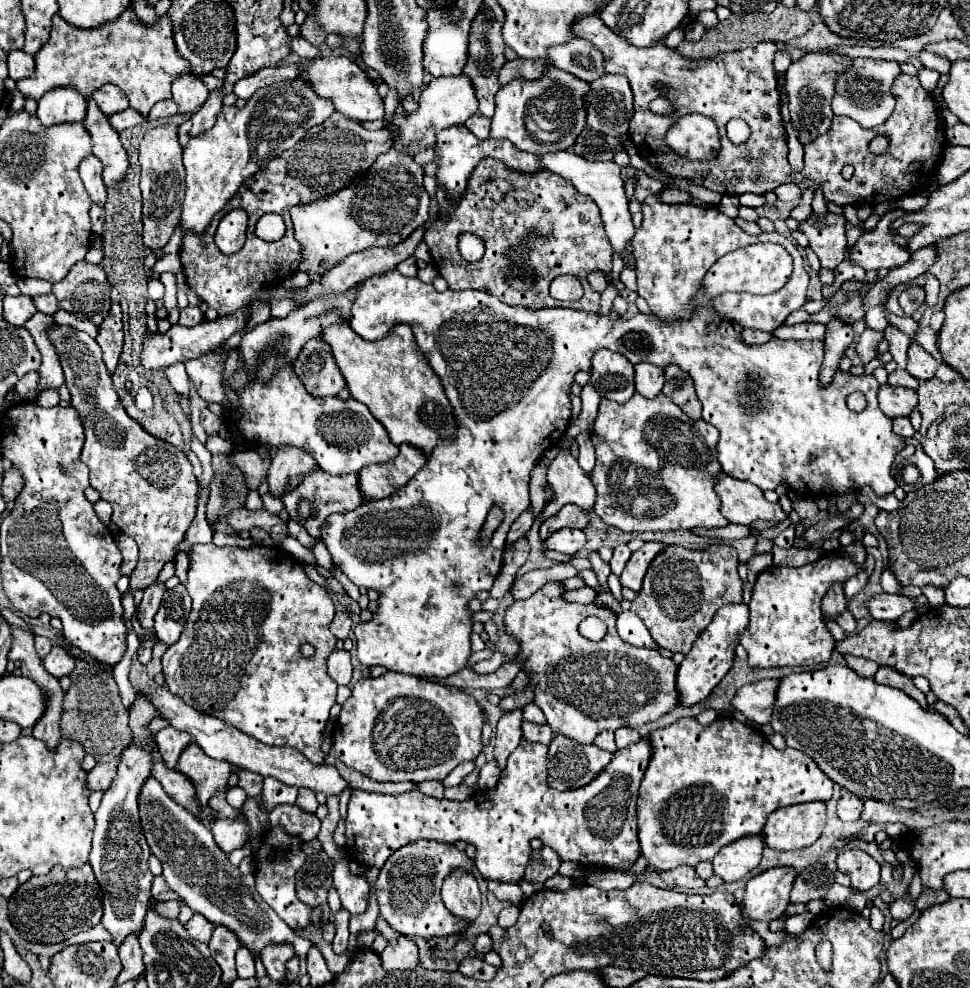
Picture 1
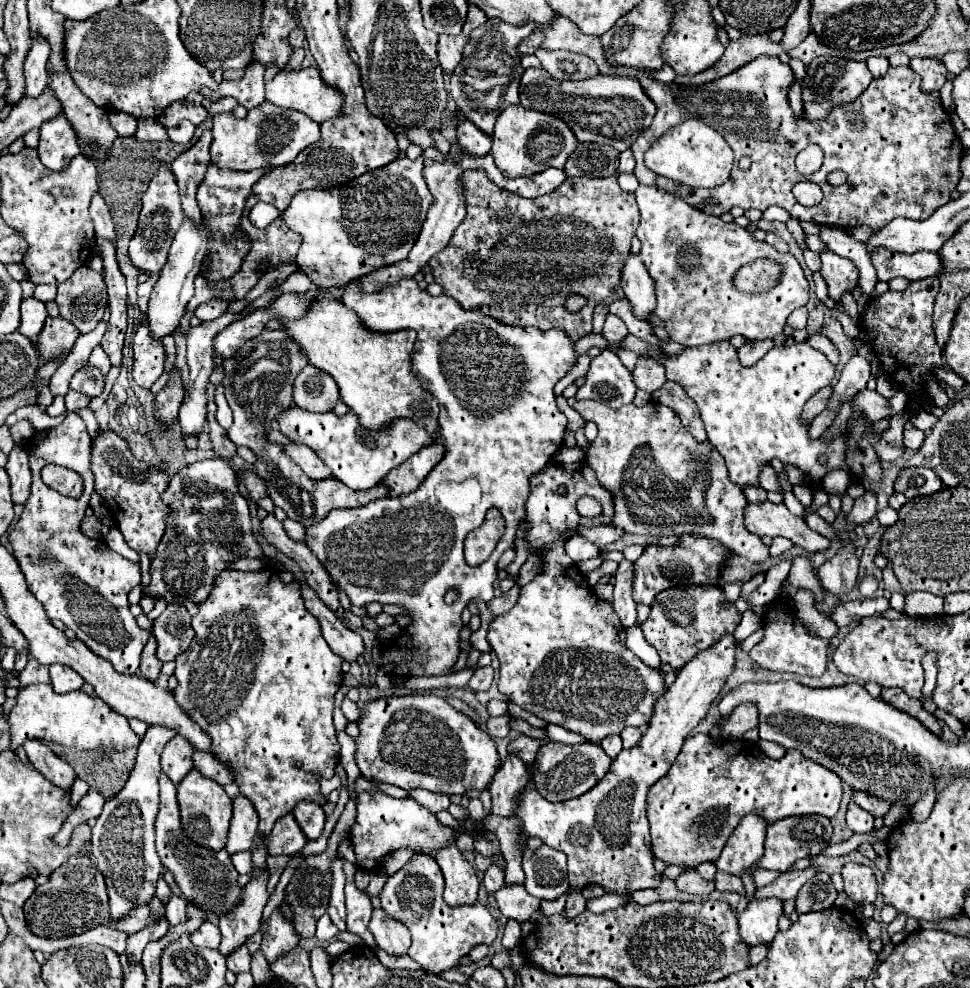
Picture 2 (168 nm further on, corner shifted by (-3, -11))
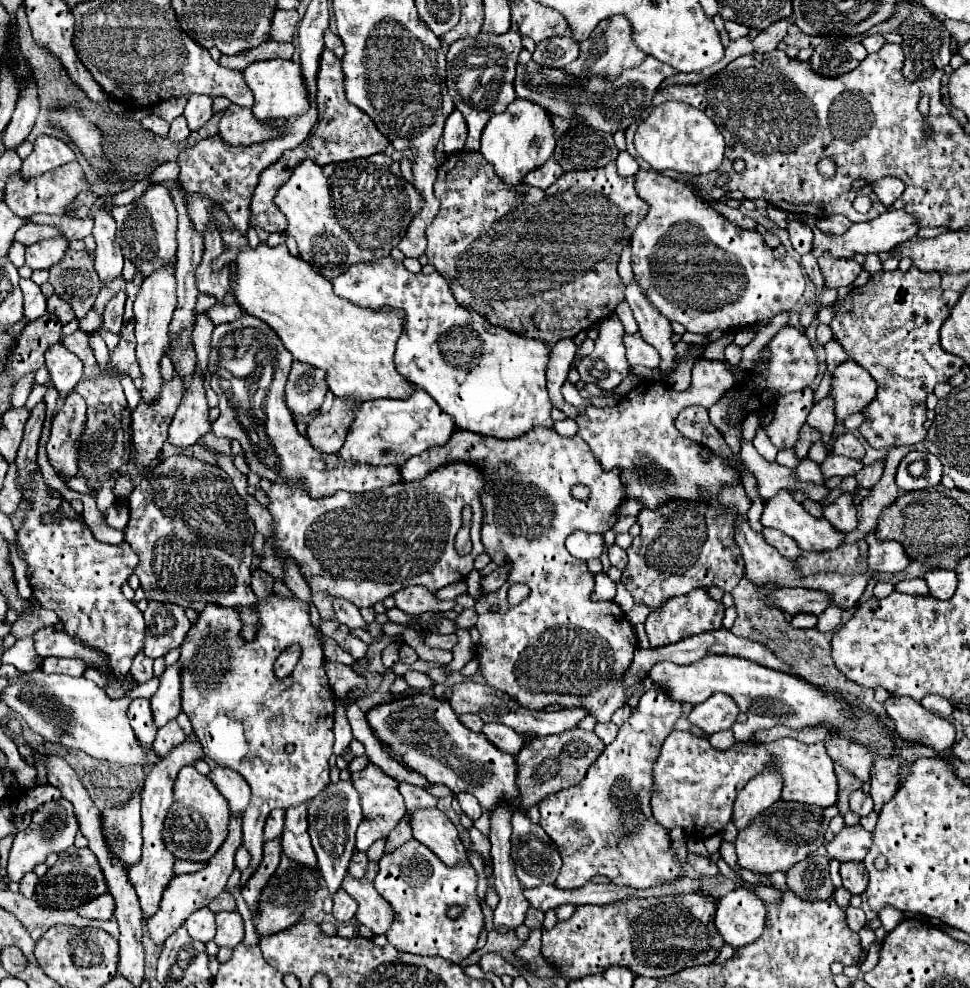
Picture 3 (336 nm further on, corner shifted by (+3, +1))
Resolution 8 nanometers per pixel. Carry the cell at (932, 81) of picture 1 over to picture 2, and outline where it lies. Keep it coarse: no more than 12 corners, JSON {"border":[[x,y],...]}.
{"border":[[914,58],[924,92],[940,90],[948,70],[936,58]]}

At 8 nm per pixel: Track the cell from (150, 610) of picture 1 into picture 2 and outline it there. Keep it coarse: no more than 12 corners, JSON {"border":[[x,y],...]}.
{"border":[[156,640],[142,650],[140,672],[150,682],[160,676],[162,662],[156,660]]}

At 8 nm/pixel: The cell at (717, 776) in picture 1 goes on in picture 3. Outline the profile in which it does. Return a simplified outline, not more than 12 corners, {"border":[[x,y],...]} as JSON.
{"border":[[674,730],[654,764],[652,816],[698,838],[730,822],[762,770],[782,800],[836,804],[824,744],[716,750]]}

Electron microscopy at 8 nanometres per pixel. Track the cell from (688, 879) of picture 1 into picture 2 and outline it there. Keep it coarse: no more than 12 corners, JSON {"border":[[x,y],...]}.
{"border":[[696,870],[676,878],[676,886],[688,894],[710,894],[714,882]]}

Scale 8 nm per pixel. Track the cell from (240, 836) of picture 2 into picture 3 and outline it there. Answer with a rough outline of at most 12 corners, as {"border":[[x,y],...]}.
{"border":[[216,766],[208,776],[228,800],[232,816],[250,804],[250,786],[238,772]]}

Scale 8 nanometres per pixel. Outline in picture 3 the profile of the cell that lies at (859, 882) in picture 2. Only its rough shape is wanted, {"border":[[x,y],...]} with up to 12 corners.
{"border":[[842,862],[840,876],[852,894],[864,894],[868,872],[862,862]]}

